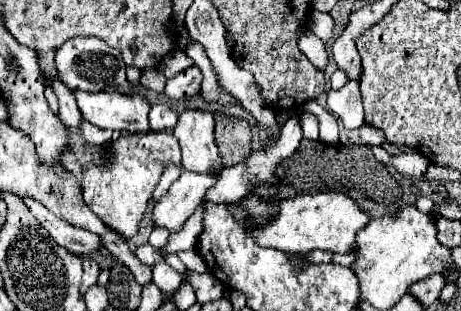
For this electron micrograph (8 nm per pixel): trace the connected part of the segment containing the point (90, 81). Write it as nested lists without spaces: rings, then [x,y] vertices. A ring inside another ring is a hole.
[[[75,37],[67,41],[63,47],[57,49],[55,65],[59,79],[71,89],[71,91],[117,91],[127,79],[125,79],[125,63],[121,59],[121,53],[113,47],[109,47],[105,41],[95,37]]]

